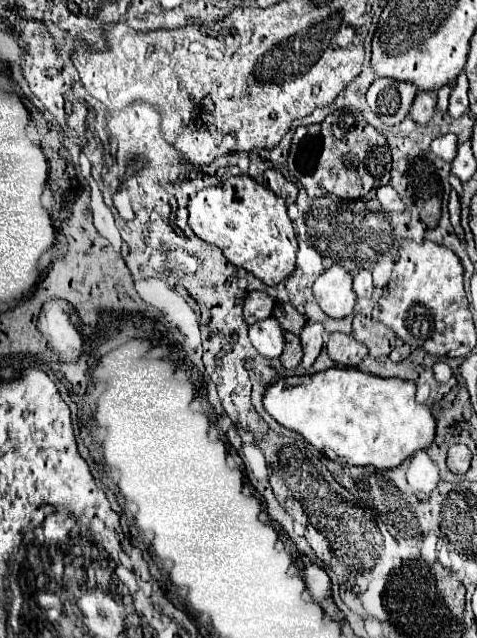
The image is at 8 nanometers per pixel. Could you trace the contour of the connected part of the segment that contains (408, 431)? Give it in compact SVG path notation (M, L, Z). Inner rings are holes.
M326 369L314 375L280 377L264 393L266 411L284 427L300 433L320 453L346 465L372 465L376 469L398 467L420 449L428 449L436 437L436 419L428 405L416 403L416 383L398 377L376 377L358 369Z

